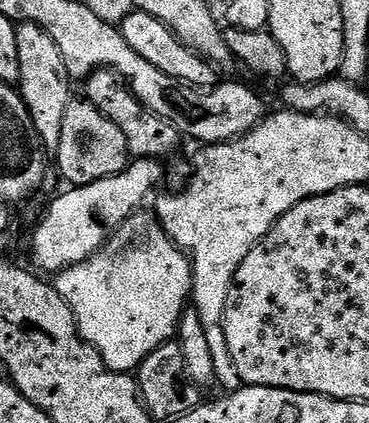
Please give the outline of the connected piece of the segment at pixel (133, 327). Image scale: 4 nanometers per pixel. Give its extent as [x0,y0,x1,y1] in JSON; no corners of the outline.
[55,216,193,374]

